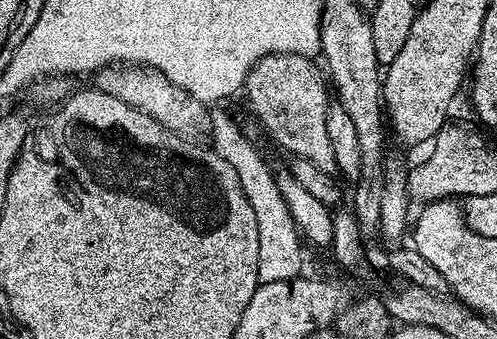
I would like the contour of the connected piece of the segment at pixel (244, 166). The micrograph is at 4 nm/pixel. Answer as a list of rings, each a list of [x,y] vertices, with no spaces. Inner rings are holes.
[[[222,107],[211,110],[212,138],[211,150],[218,153],[224,161],[233,166],[238,173],[238,181],[247,201],[253,206],[254,217],[258,226],[258,273],[261,282],[276,282],[294,279],[301,274],[304,259],[300,256],[302,236],[294,225],[294,217],[290,217],[290,209],[286,209],[286,201],[282,201],[282,193],[278,193],[275,174],[248,139],[235,119]]]

